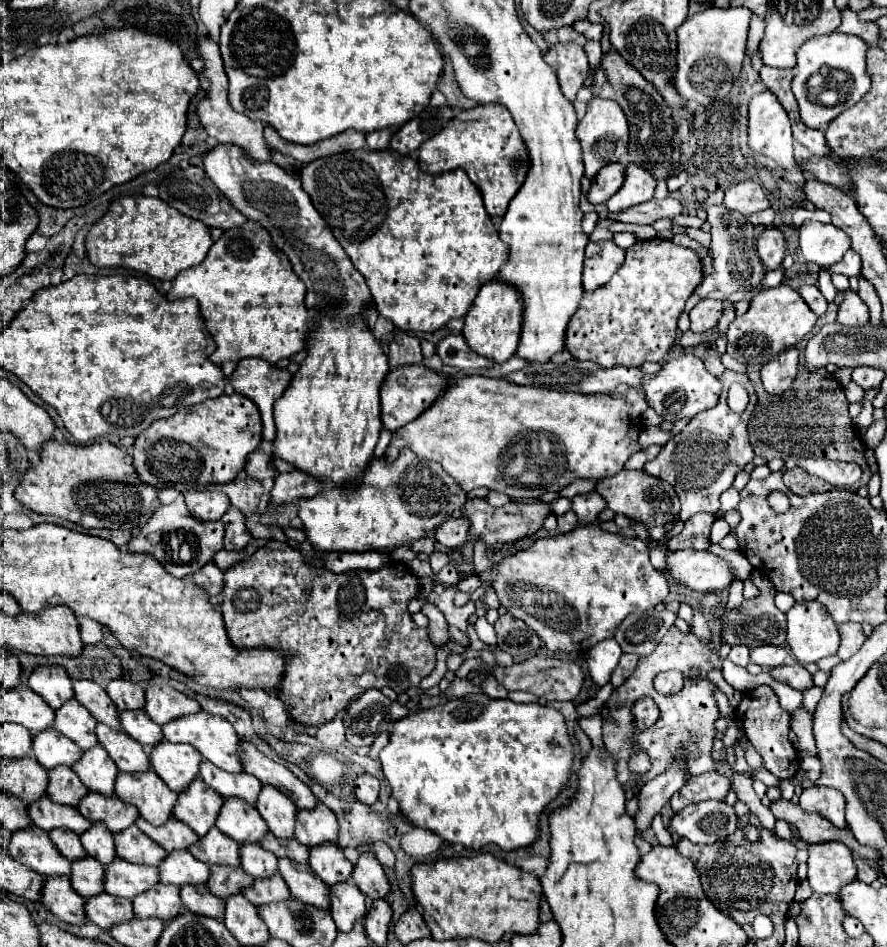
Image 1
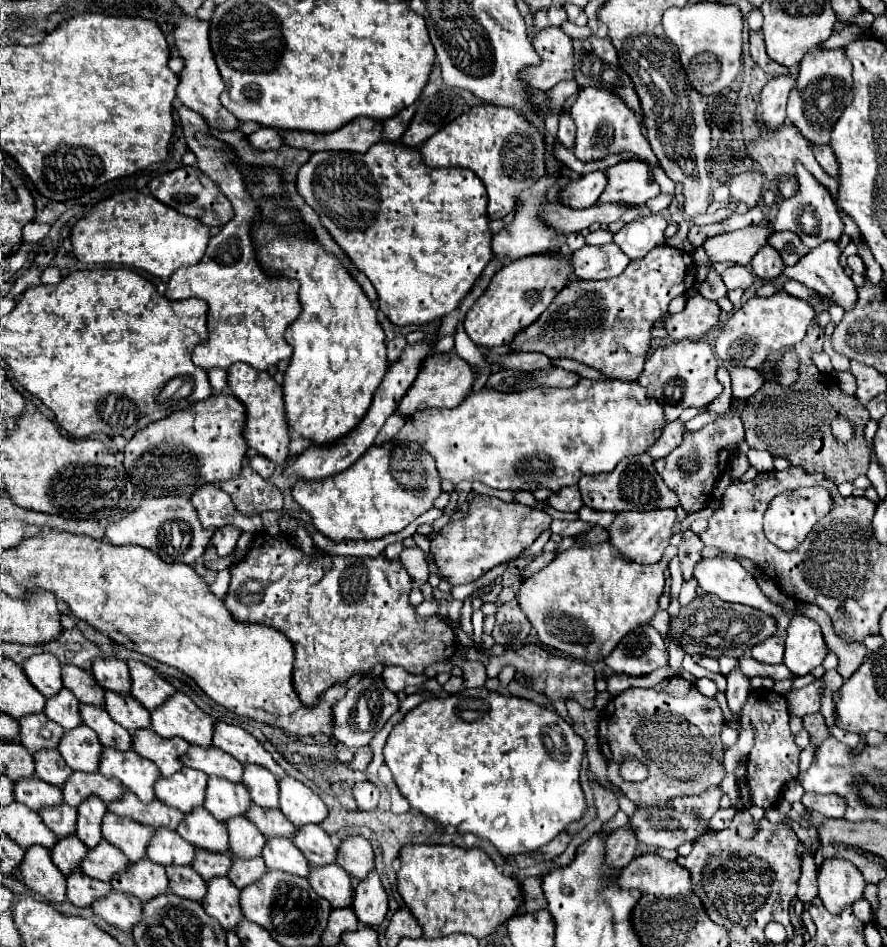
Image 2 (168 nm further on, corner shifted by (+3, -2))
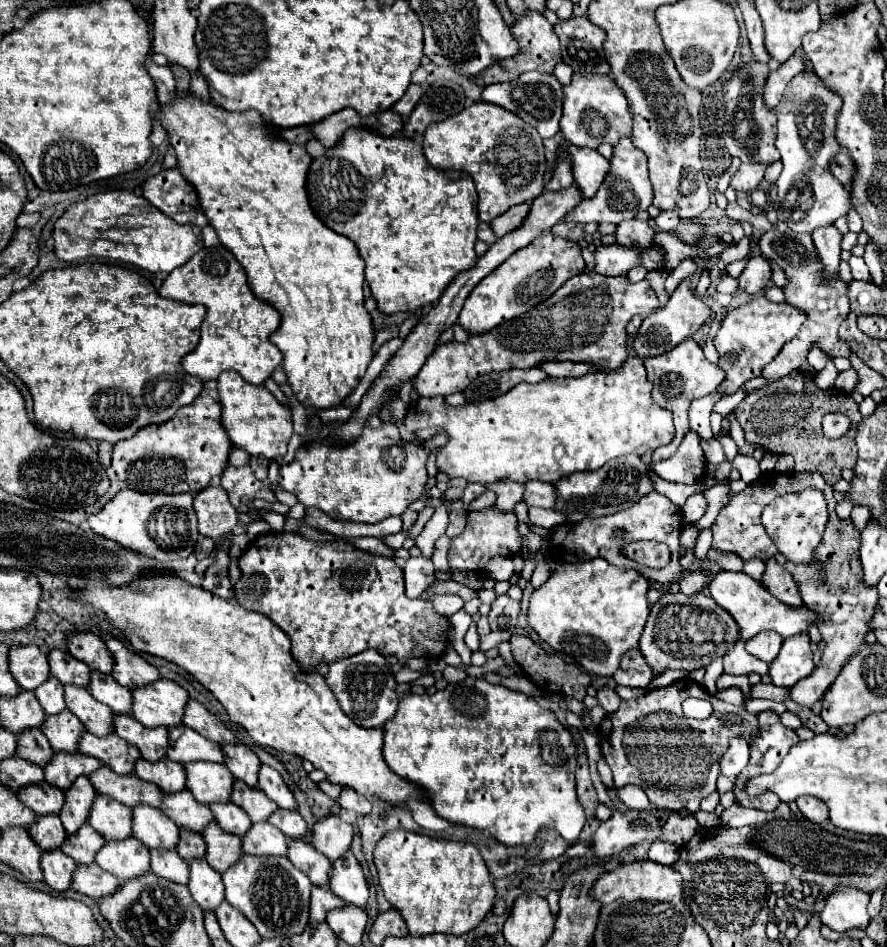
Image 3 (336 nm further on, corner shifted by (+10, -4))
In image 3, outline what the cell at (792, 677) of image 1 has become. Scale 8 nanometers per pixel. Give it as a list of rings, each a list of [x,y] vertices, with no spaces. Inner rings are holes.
[[[743,641],[735,643],[735,647],[723,657],[723,663],[725,663],[725,673],[731,673],[731,675],[749,675],[749,673],[767,675],[769,673],[769,665],[749,655],[745,651]]]

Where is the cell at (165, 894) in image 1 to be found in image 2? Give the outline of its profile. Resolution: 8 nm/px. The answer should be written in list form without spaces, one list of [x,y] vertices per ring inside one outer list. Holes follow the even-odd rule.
[[[142,857],[142,861],[132,863],[126,873],[118,873],[110,885],[118,891],[126,891],[142,901],[148,901],[160,893],[166,893],[168,877],[162,865],[152,865],[148,857]]]

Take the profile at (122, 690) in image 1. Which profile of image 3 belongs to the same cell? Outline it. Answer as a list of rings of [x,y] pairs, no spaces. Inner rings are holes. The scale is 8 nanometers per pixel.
[[[75,633],[69,639],[69,653],[87,663],[93,671],[99,671],[103,675],[113,673],[113,655],[107,649],[105,641],[93,633]]]

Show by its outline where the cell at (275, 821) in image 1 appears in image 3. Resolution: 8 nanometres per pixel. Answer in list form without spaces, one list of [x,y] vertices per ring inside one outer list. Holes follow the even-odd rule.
[[[241,743],[239,747],[221,747],[221,749],[225,755],[225,767],[233,773],[233,777],[247,783],[249,787],[257,787],[261,769],[261,761],[257,759],[257,755],[247,745]]]

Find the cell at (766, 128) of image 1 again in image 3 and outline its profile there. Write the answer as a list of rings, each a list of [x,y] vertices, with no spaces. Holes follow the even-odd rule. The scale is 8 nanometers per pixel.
[[[797,51],[789,61],[785,61],[779,69],[771,71],[767,81],[765,81],[765,89],[763,89],[763,101],[765,101],[765,107],[773,109],[777,107],[781,95],[783,95],[783,89],[785,85],[799,73],[805,69],[803,65],[803,51]]]

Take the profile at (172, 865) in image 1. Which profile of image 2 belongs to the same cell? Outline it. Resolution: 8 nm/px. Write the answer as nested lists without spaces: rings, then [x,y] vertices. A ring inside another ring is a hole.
[[[156,829],[146,855],[160,865],[190,865],[194,859],[194,845],[186,845],[172,829]]]

